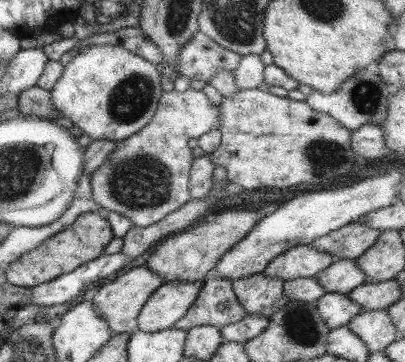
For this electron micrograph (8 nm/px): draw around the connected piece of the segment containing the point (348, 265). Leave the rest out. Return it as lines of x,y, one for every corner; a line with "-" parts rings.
335,260
315,275
318,284
324,288
324,293
347,294
364,282
364,274
354,264
353,260

